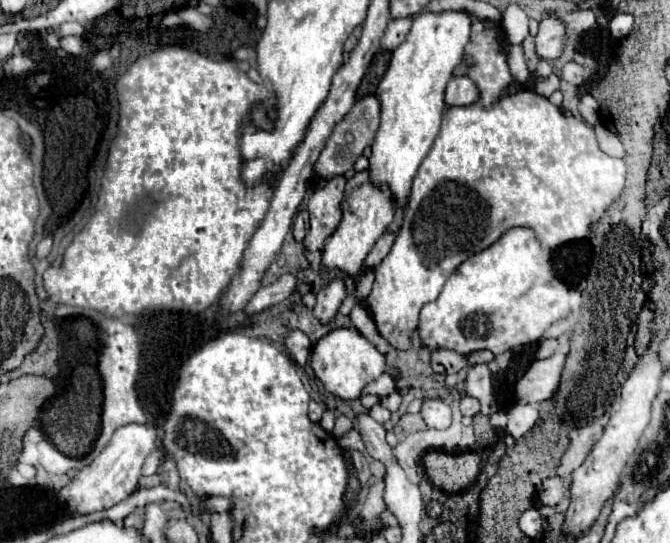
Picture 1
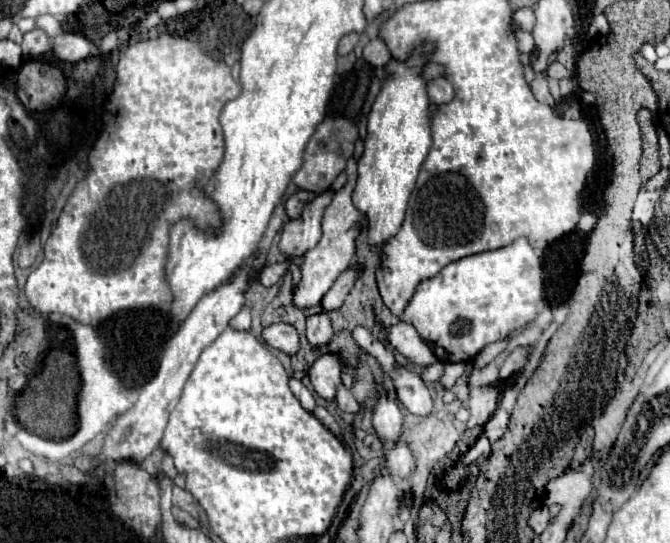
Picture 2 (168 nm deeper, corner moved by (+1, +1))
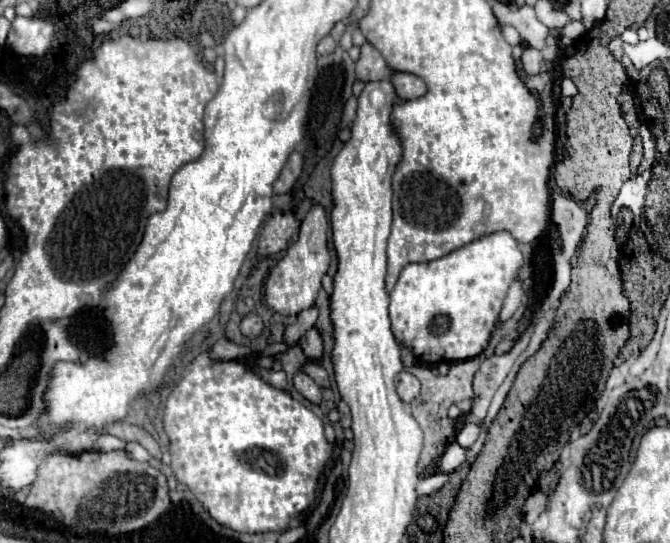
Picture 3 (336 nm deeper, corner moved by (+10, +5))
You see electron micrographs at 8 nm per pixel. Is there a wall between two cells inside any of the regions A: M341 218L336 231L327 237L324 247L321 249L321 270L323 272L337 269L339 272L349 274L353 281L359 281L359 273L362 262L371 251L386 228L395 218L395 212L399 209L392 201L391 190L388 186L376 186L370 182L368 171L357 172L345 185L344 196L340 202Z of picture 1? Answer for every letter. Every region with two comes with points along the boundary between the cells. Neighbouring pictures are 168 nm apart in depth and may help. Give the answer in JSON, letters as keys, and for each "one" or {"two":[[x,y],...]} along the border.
{"A":"one"}

